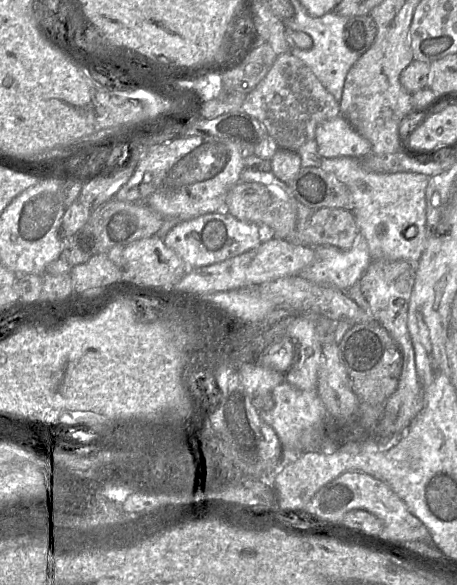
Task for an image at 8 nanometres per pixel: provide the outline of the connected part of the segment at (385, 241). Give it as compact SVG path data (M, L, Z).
M315 140L301 145L296 153L301 157L303 167L319 167L331 172L349 189L354 204L352 212L359 233L365 237L373 260L419 261L427 238L425 192L429 176L416 172L367 171L359 159L321 156Z

